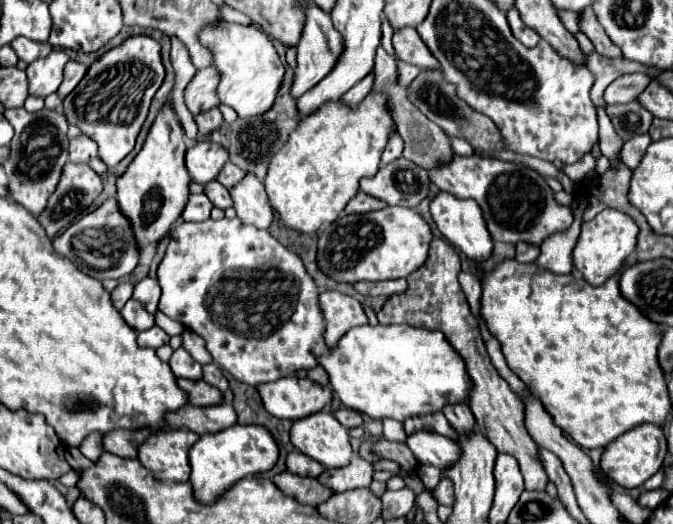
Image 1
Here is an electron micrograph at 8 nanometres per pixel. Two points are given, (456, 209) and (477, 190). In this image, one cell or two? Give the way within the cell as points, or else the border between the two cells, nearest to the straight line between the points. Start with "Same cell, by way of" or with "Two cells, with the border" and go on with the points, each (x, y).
Two cells, with the border (441, 191), (450, 192), (450, 194), (461, 199), (475, 200), (481, 208), (485, 223), (495, 243)

